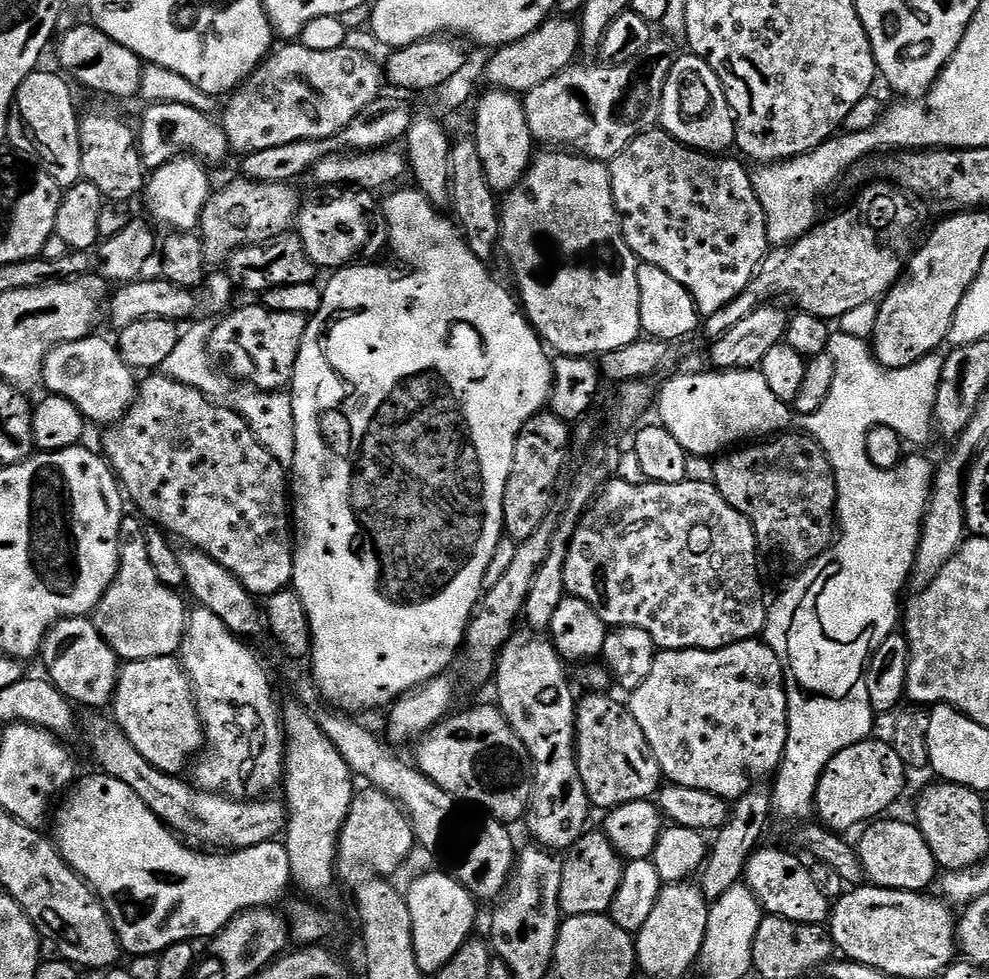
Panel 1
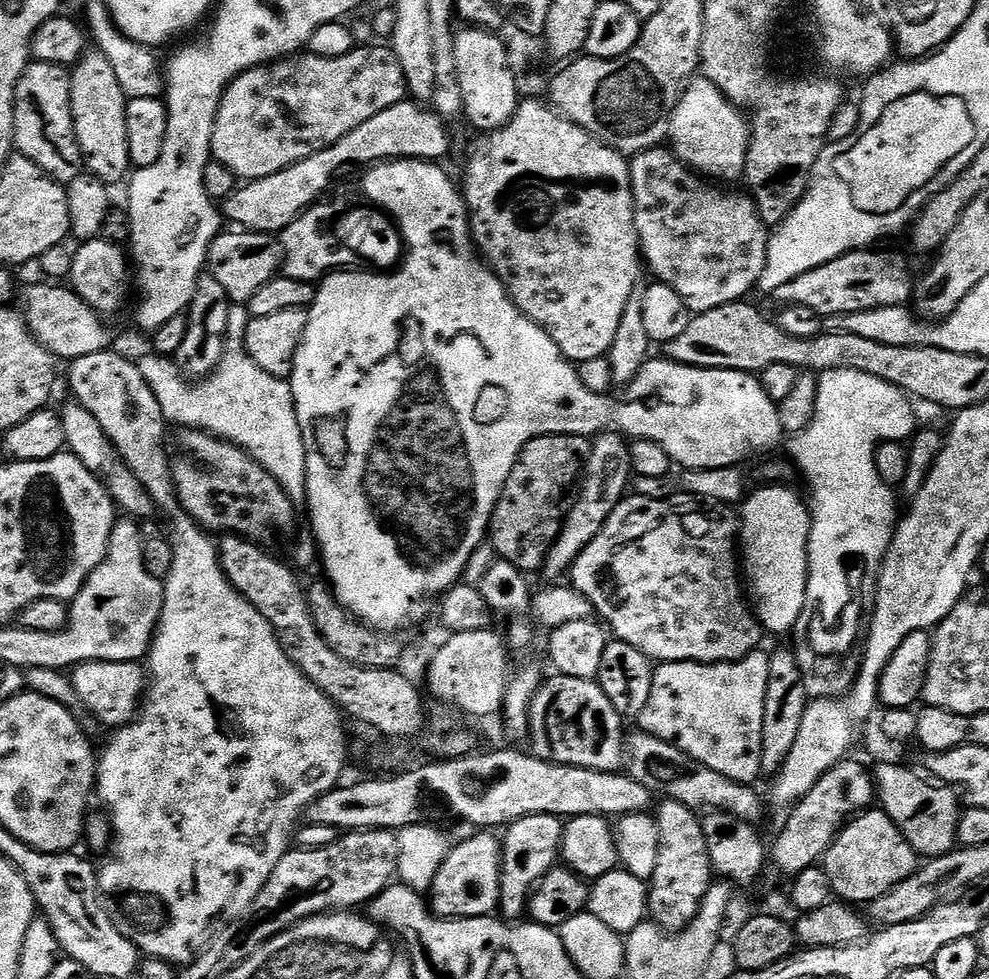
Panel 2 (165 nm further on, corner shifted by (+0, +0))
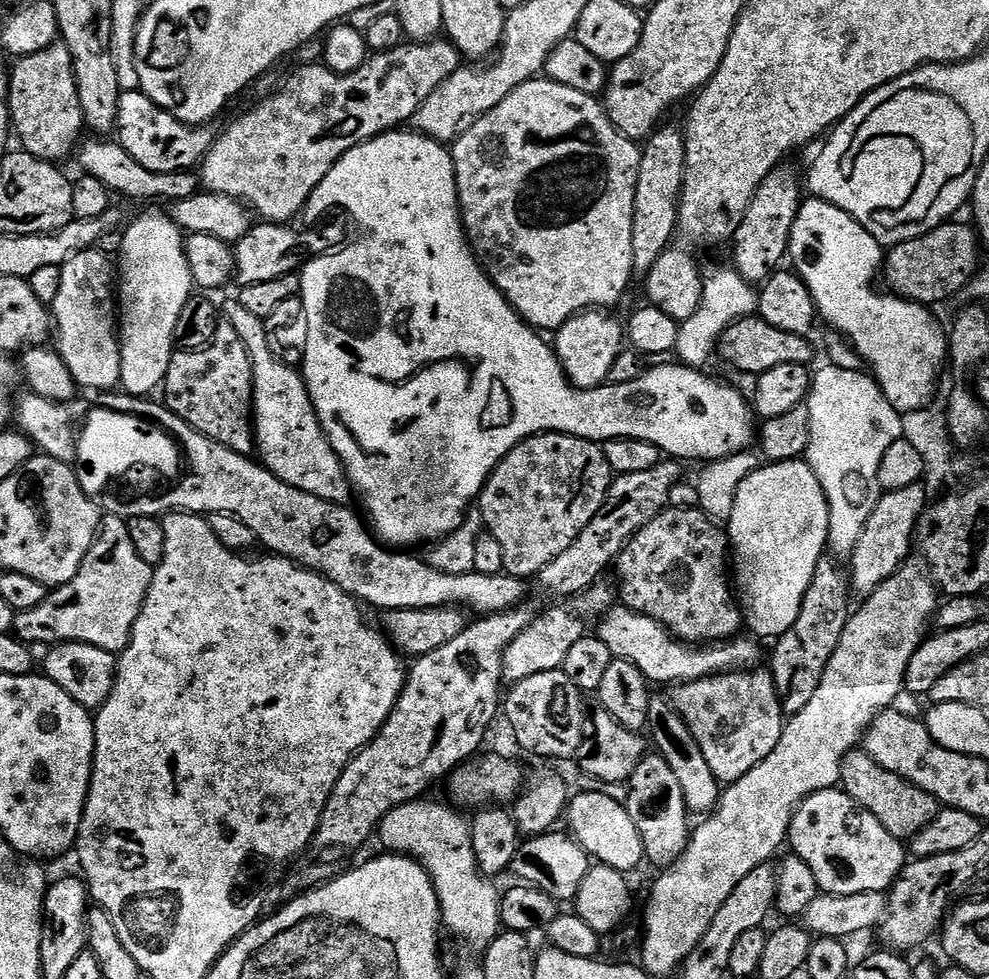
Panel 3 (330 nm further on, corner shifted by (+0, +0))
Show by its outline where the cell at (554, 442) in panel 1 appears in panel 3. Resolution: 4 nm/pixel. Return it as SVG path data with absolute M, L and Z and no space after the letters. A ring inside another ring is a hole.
M540 432L514 446L514 450L510 450L510 454L506 454L506 458L502 458L502 462L498 462L496 469L489 474L478 497L479 519L487 535L494 537L502 546L504 572L510 576L535 578L543 568L550 566L550 562L554 562L554 558L558 558L558 554L570 550L574 538L578 538L578 534L590 526L592 519L600 515L613 479L613 470L597 441L561 432Z

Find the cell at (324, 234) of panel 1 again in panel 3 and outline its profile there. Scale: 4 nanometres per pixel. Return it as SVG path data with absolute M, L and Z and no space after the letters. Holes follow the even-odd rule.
M253 223L246 235L234 245L235 283L243 286L254 282L270 282L270 278L291 276L305 262L339 249L345 243L343 240L344 228L340 224L328 224L317 232L296 233L288 224Z

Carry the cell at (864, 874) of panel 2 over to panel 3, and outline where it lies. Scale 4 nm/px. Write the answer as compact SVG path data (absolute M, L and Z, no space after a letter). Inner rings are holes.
M839 787L810 794L796 807L796 813L788 827L787 843L790 848L792 844L791 851L795 856L802 858L802 862L810 866L810 871L824 894L849 896L867 892L887 893L893 882L900 877L906 863L906 848L901 840L894 838L894 834L890 834L890 830L886 830L886 826L882 826L882 822L878 822L874 814L859 808Z

